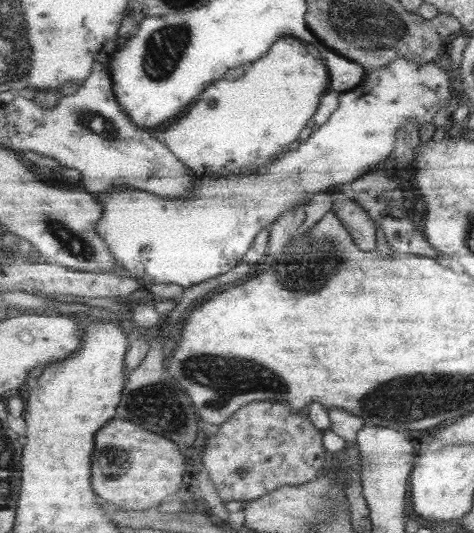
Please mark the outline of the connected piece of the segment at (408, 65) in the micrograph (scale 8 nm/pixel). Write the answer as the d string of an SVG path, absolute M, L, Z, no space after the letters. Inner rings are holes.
M405 59L395 60L393 64L387 64L386 68L379 68L378 70L365 71L363 81L356 83L350 90L343 91L340 94L340 106L330 117L330 120L319 128L314 129L314 133L309 137L306 142L300 142L298 150L288 151L282 153L275 158L275 162L271 162L269 165L265 165L251 174L245 174L243 176L230 176L223 178L213 178L209 174L195 174L196 186L194 191L190 193L190 197L179 201L171 201L173 197L159 197L157 193L149 193L142 189L135 189L134 187L124 187L119 191L111 191L107 201L101 201L104 205L104 216L102 221L98 222L99 235L105 238L107 245L110 246L111 251L115 254L115 257L119 260L119 263L125 267L126 273L131 277L139 278L146 283L147 286L157 283L178 283L183 287L193 287L193 285L199 285L199 283L205 283L205 281L211 281L213 277L219 277L223 273L229 273L233 271L239 262L244 259L250 249L254 246L255 240L262 233L264 229L272 227L276 221L283 217L292 207L297 207L304 199L312 200L315 196L326 191L335 189L337 185L344 185L345 183L351 184L358 178L370 172L371 167L383 162L389 154L394 151L397 146L398 130L409 122L411 118L415 118L415 122L419 124L426 124L433 120L436 113L441 109L443 104L448 104L451 100L452 93L456 91L457 83L453 74L446 72L441 67L437 67L435 62L417 63L415 60Z

